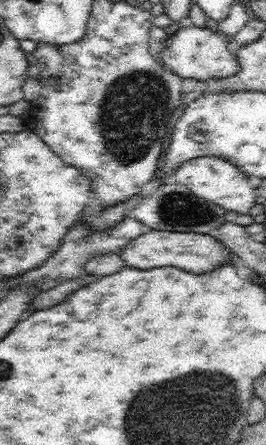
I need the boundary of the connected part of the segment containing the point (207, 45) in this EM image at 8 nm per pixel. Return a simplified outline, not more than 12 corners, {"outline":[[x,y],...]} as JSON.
{"outline":[[187,23],[159,62],[181,78],[226,78],[240,68],[230,38]]}

